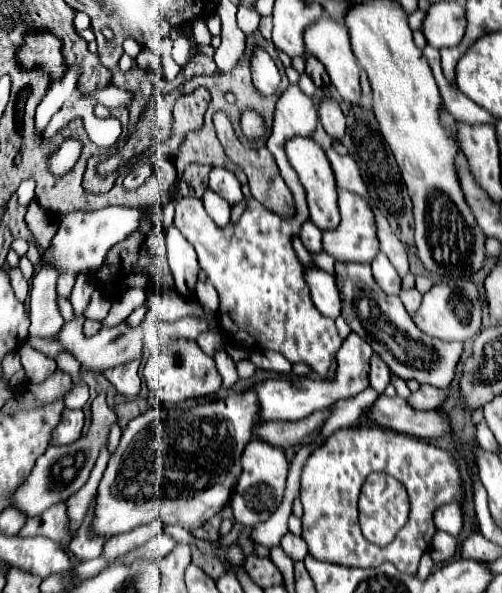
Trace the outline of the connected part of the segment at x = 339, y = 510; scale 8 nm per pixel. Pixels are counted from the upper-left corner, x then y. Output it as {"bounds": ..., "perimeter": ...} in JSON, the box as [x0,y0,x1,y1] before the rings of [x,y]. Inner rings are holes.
{"bounds":[299,425,465,575],"perimeter":[[[369,425],[335,431],[327,443],[307,459],[299,497],[303,503],[303,539],[315,559],[361,569],[391,561],[401,573],[415,575],[421,555],[429,549],[431,539],[437,533],[433,521],[435,511],[447,503],[461,503],[465,497],[465,483],[459,473],[459,463],[449,451],[443,451],[429,441]],[[373,471],[383,471],[401,481],[411,503],[407,525],[385,549],[365,541],[359,525],[359,494],[367,475]]]}

